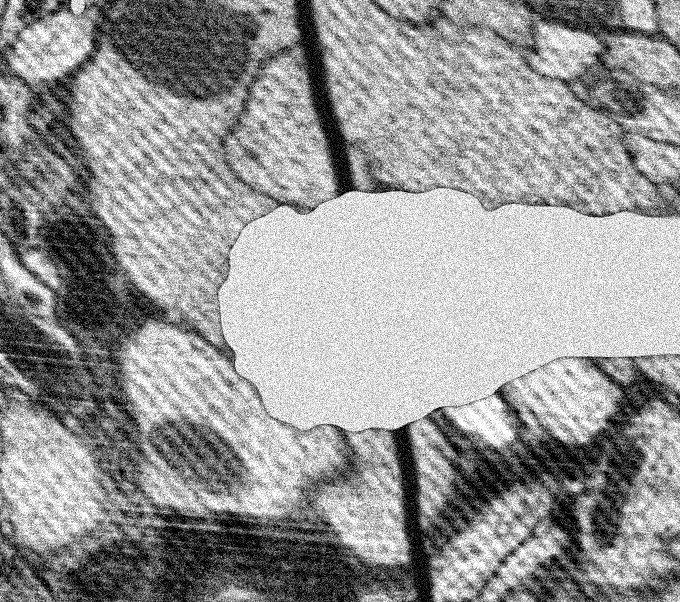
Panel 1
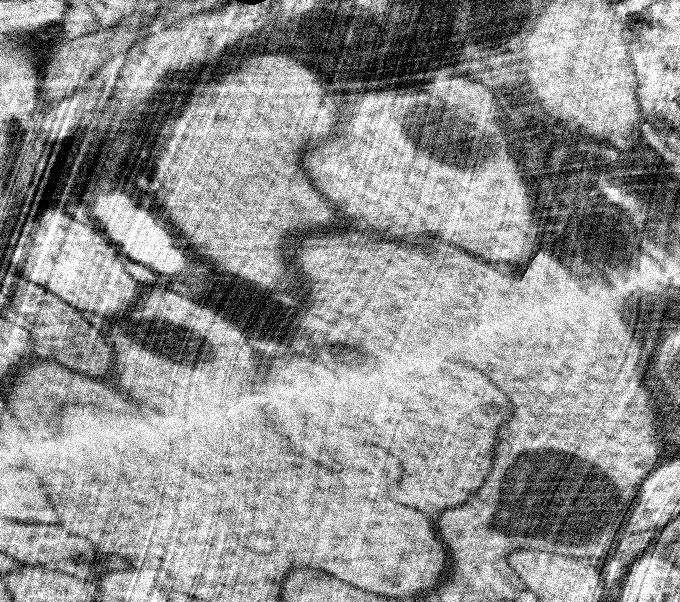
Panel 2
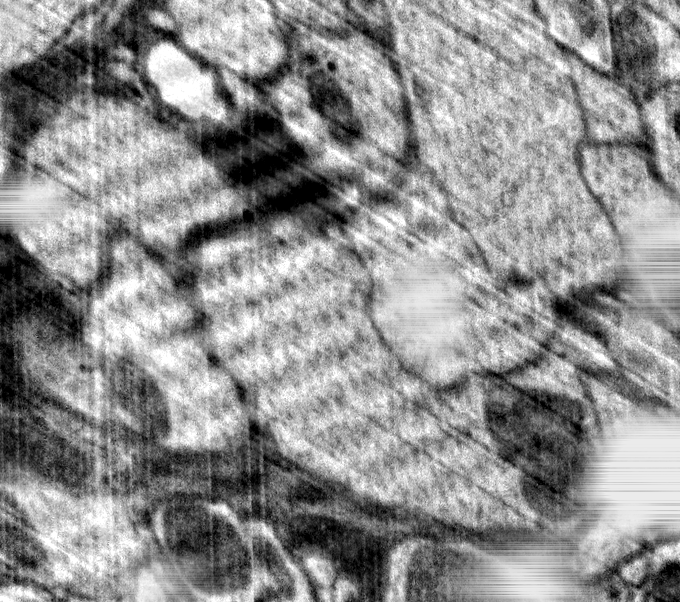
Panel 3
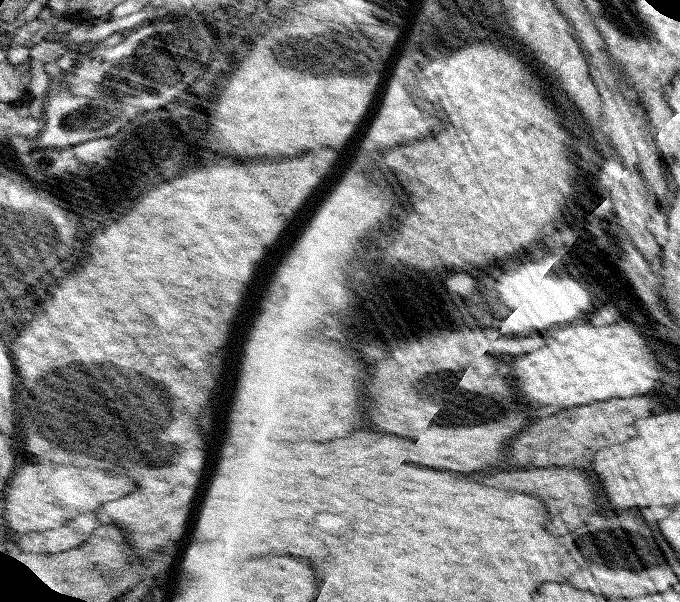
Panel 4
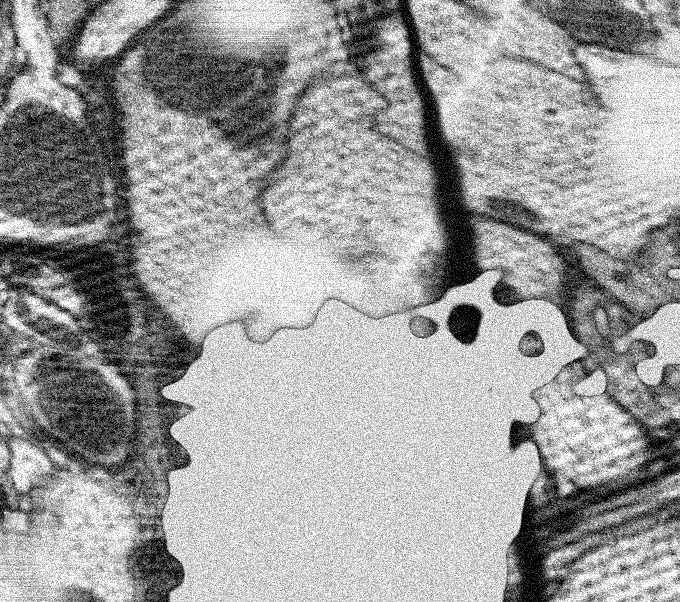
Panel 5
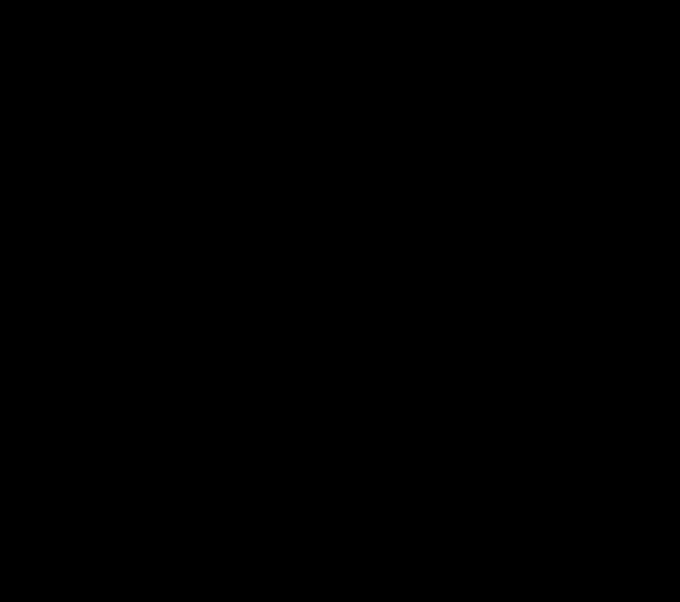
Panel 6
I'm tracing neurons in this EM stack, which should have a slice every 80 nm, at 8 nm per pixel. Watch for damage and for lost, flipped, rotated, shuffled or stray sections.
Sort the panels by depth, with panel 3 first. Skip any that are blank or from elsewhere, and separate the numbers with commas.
3, 5, 4, 2, 1

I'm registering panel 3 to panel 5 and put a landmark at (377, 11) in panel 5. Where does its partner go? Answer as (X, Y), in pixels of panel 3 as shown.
(635, 305)

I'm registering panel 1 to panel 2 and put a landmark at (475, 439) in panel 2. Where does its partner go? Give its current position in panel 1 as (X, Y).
(274, 123)

